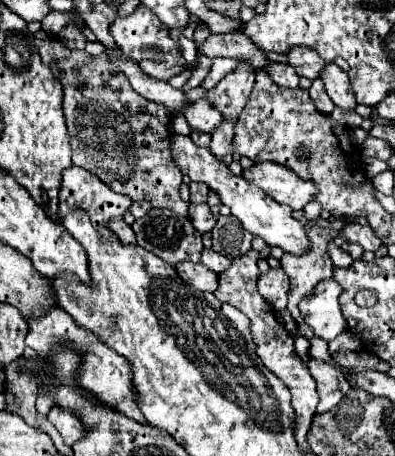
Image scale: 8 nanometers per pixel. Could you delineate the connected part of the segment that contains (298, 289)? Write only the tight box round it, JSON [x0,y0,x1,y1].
[280,226,336,340]

